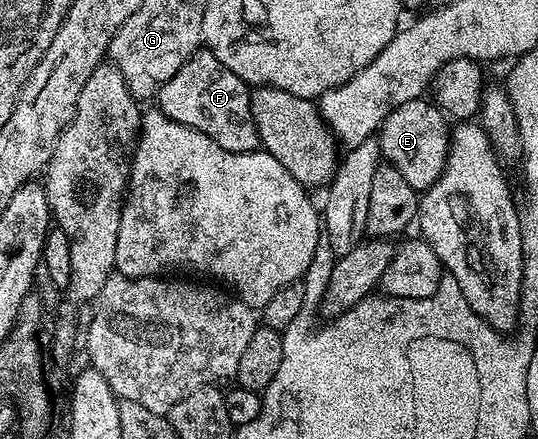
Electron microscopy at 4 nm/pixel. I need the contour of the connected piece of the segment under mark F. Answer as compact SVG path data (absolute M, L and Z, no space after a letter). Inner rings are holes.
M199 48L180 72L158 89L156 106L164 116L216 140L220 148L243 154L260 146L250 112L250 91L251 87L242 82L236 72L228 72L211 50Z

